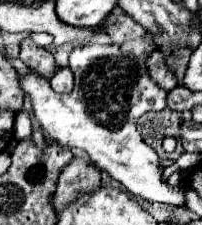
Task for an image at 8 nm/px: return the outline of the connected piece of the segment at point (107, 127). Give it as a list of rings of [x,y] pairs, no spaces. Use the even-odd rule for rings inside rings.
[[[153,35],[125,43],[85,43],[71,51],[69,67],[75,75],[71,93],[55,93],[49,83],[35,73],[21,77],[23,91],[29,93],[35,117],[45,135],[63,147],[87,151],[91,163],[107,171],[131,195],[173,207],[185,207],[185,187],[171,187],[163,179],[159,155],[143,141],[137,131],[137,119],[147,111],[163,111],[167,107],[167,91],[161,89],[147,73],[147,57],[159,49]]]

